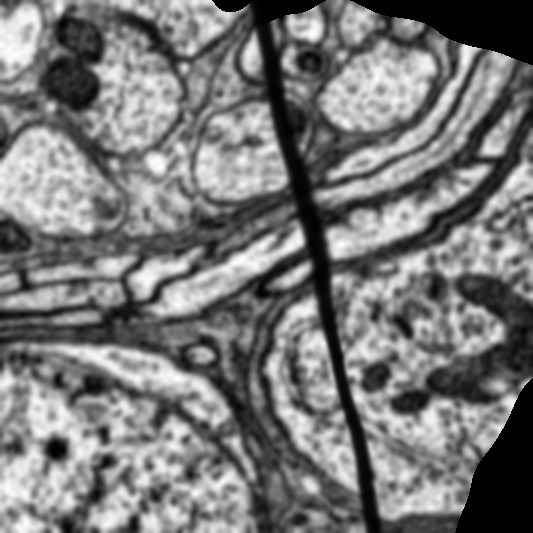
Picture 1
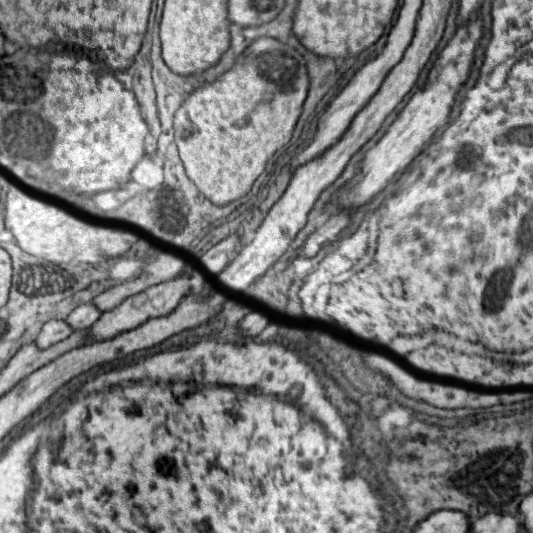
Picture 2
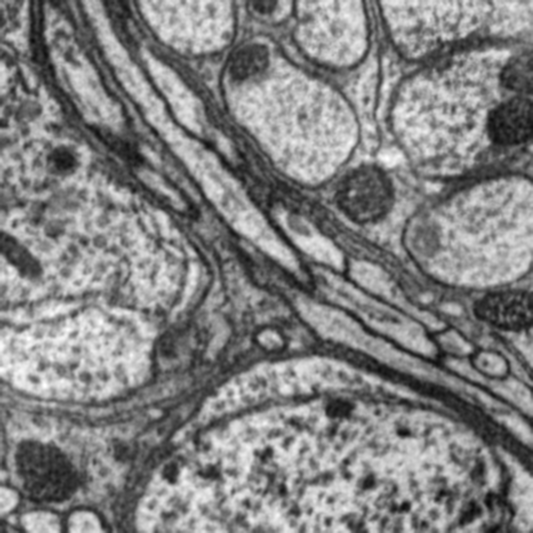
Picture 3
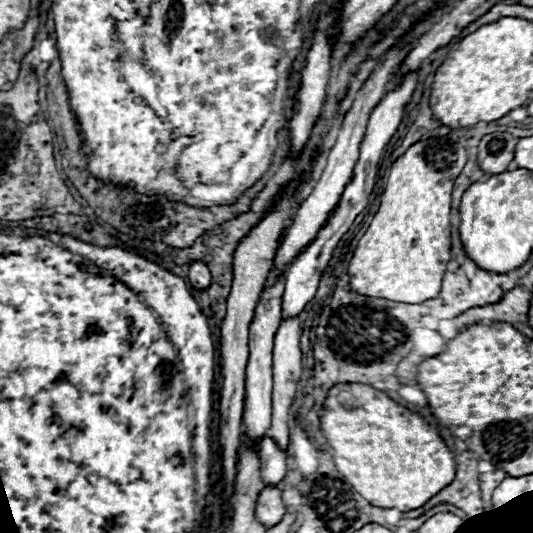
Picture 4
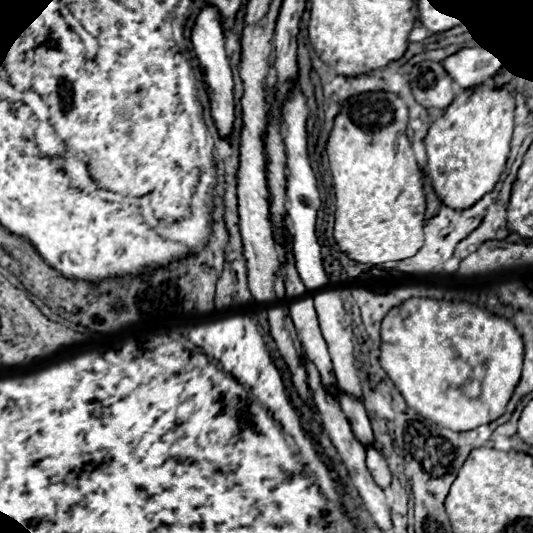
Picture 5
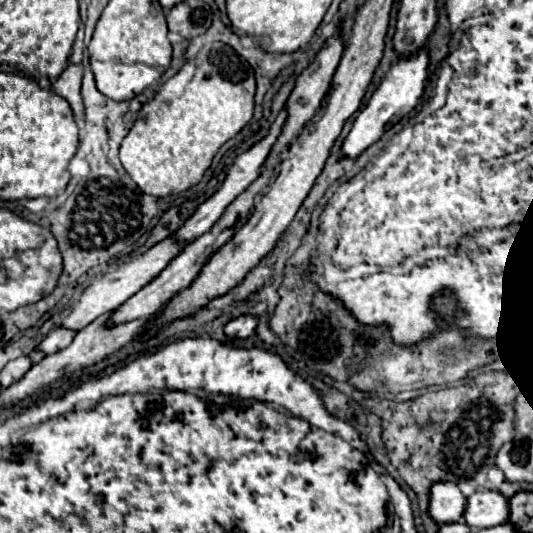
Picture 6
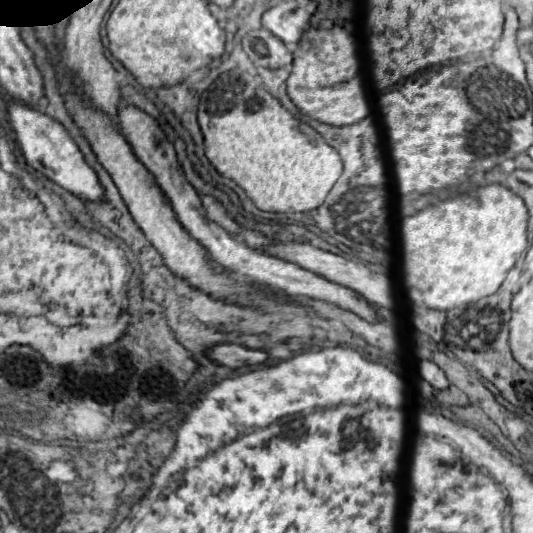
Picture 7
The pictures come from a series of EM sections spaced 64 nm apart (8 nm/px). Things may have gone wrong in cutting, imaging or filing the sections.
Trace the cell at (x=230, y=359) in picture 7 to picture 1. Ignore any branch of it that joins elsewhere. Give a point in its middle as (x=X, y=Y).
(x=203, y=355)

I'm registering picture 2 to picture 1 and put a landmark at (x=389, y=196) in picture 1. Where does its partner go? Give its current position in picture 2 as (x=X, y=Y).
(x=392, y=115)

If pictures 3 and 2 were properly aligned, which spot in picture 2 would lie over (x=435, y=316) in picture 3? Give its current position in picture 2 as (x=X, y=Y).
(x=111, y=288)

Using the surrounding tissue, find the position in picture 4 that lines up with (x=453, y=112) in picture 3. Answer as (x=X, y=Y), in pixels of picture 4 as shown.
(x=499, y=383)

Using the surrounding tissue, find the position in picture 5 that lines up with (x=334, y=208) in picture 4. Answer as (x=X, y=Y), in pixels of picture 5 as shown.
(x=292, y=208)

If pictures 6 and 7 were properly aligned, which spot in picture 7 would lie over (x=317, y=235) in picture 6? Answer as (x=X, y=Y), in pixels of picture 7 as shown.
(x=139, y=286)

